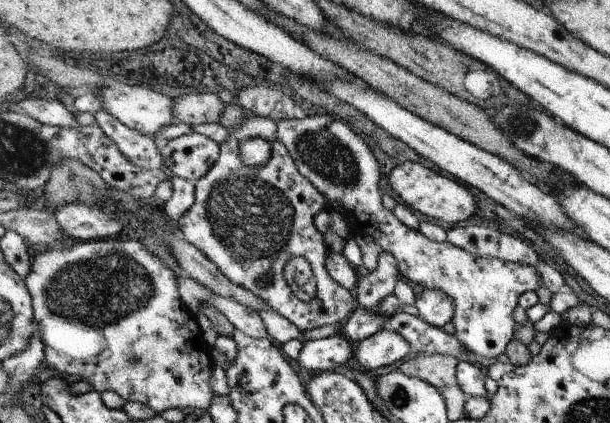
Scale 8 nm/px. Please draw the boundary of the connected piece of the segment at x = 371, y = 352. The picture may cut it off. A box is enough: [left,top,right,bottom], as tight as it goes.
[354,330,410,371]

